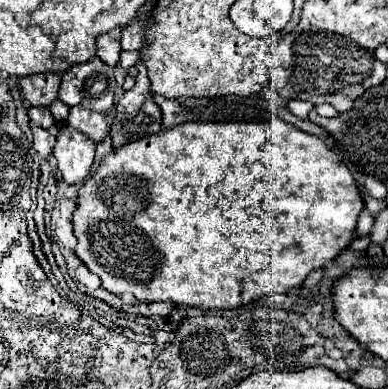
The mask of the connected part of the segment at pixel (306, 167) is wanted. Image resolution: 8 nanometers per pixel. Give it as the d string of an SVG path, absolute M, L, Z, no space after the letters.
M275 117L260 122L187 123L123 145L119 151L113 151L103 159L99 169L79 189L79 203L73 213L75 237L79 239L75 253L91 273L99 275L101 287L115 295L131 291L139 301L145 303L171 301L175 305L199 305L203 309L229 309L271 296L271 293L289 293L291 289L301 287L311 271L323 269L325 263L333 261L349 247L349 243L355 239L357 219L363 209L363 197L343 159L329 145L325 145L323 139L303 133L291 123Z

